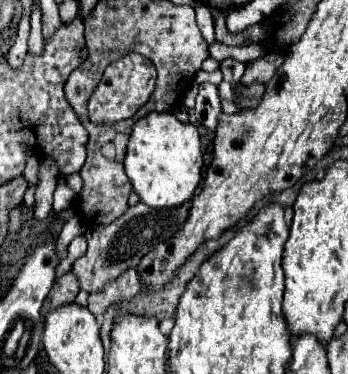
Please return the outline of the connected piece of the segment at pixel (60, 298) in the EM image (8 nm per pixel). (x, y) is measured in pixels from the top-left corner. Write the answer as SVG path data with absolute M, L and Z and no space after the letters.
M67 272L65 276L61 276L53 284L53 288L47 294L47 300L45 300L43 308L41 308L41 314L47 316L47 312L57 310L63 304L73 304L73 300L75 300L77 294L79 294L79 282L75 280L75 276L71 276L71 272Z

